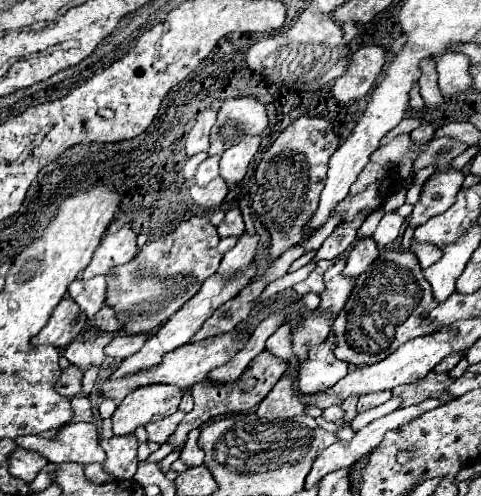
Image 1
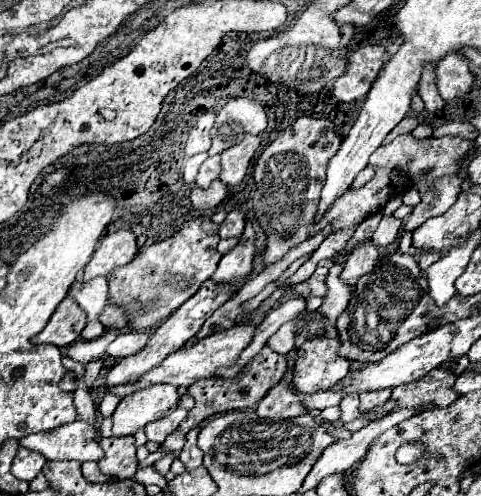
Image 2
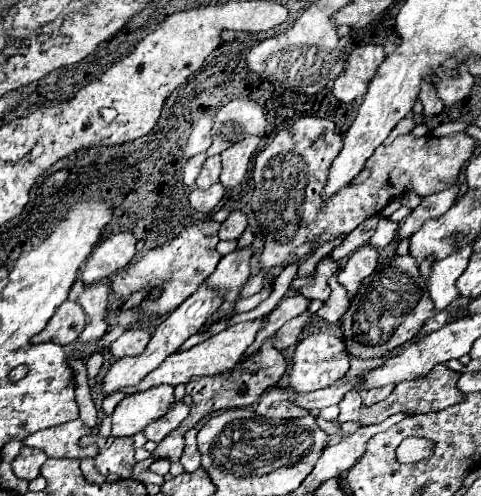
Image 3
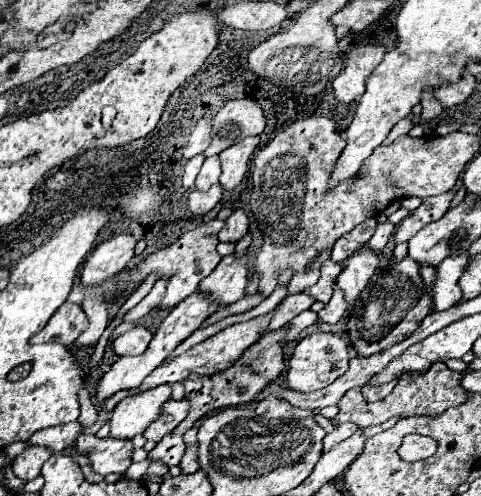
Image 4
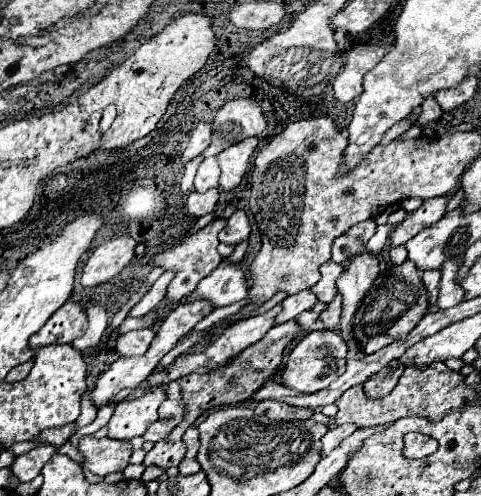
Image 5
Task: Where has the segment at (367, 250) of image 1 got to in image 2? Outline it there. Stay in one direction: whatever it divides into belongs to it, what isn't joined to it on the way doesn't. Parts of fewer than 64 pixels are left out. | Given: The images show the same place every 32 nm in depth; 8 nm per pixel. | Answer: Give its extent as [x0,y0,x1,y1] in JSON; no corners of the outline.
[340,242,378,290]

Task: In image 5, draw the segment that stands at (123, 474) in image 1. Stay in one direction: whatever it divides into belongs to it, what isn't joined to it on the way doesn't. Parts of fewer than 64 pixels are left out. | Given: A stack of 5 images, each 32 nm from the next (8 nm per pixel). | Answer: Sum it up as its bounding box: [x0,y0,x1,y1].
[78,436,132,476]

